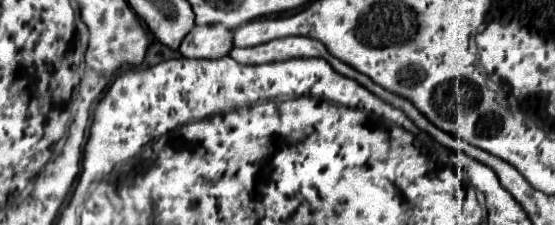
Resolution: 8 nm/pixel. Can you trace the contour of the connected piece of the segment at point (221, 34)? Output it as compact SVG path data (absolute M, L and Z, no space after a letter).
M222 24L196 26L182 42L184 58L224 58L234 46L234 34Z

